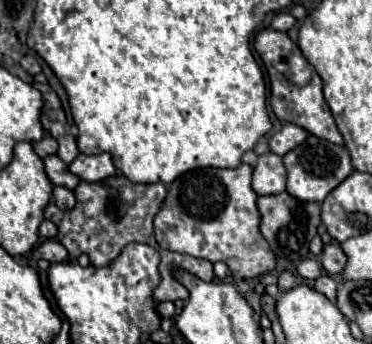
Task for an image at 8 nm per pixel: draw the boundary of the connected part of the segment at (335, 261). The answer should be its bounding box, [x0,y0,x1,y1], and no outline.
[320,242,346,276]

